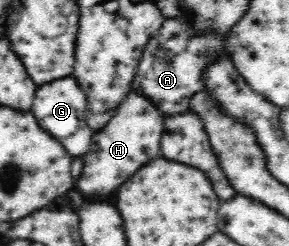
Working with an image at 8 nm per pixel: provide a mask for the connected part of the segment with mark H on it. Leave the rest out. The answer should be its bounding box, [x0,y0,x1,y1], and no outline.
[75,91,165,198]

